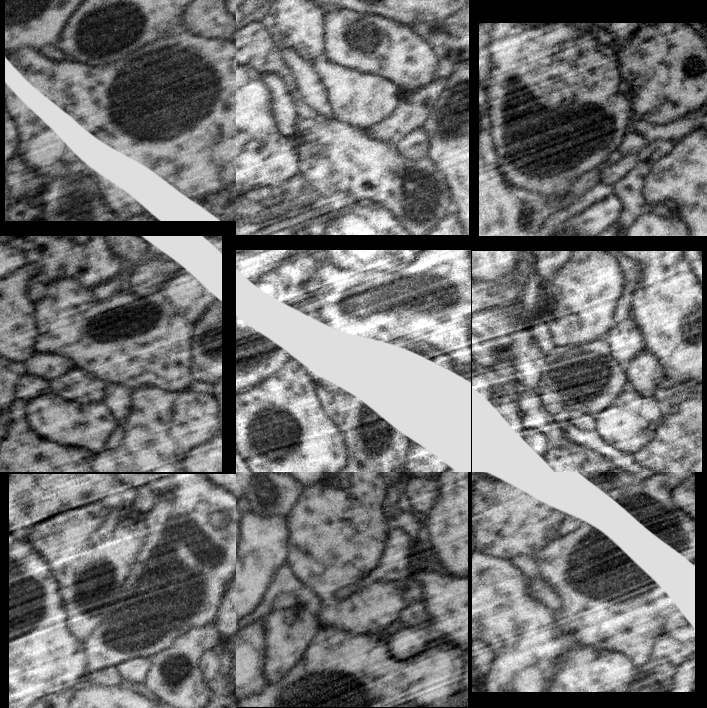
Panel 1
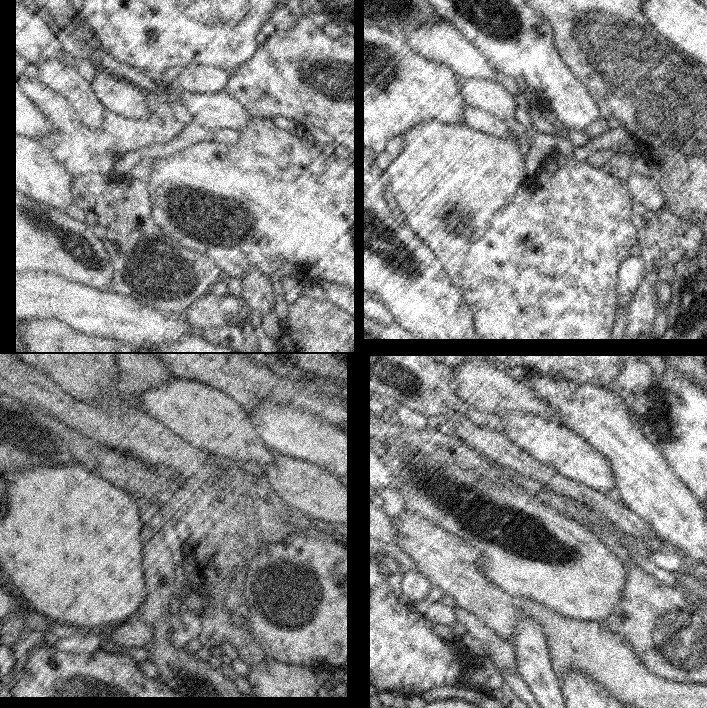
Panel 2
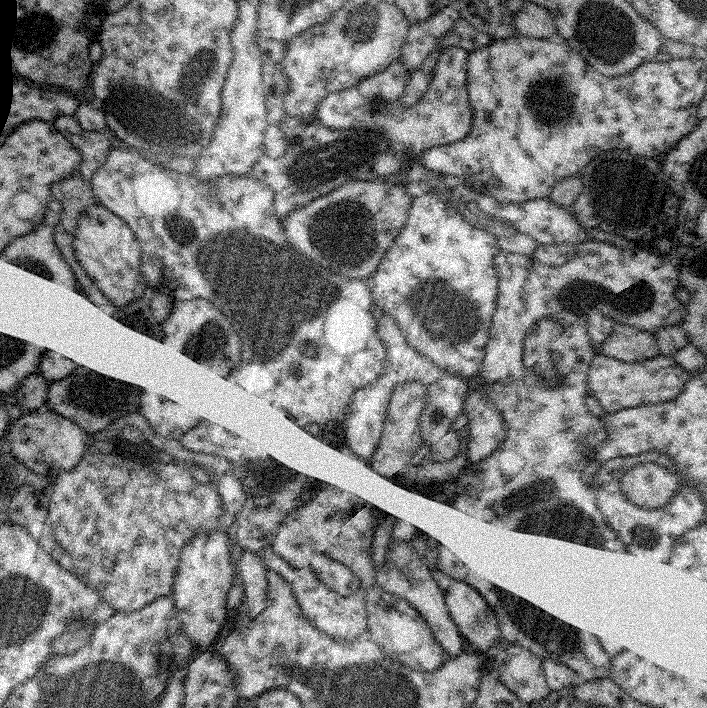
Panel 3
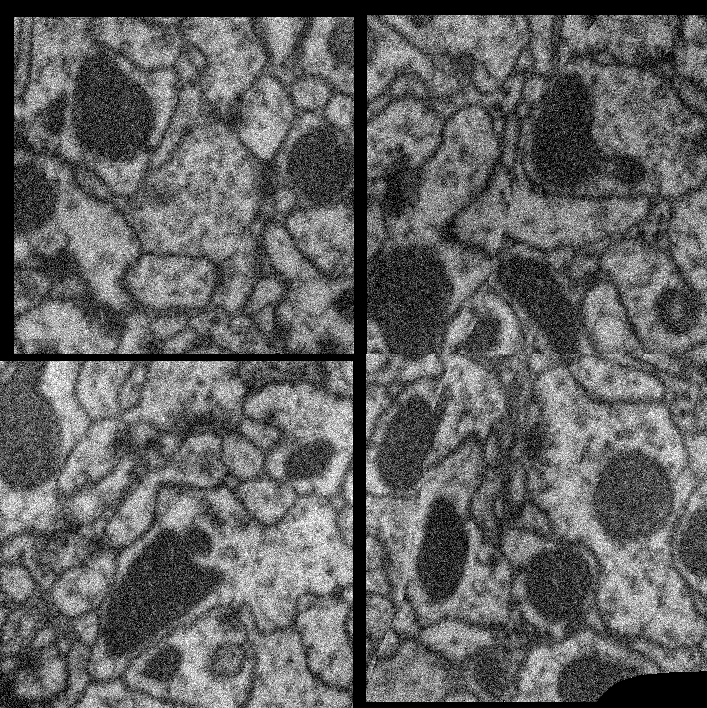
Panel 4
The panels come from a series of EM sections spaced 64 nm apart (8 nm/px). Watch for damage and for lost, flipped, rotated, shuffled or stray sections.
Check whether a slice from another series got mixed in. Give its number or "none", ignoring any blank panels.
2

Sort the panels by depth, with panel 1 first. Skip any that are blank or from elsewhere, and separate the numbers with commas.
1, 4, 3

